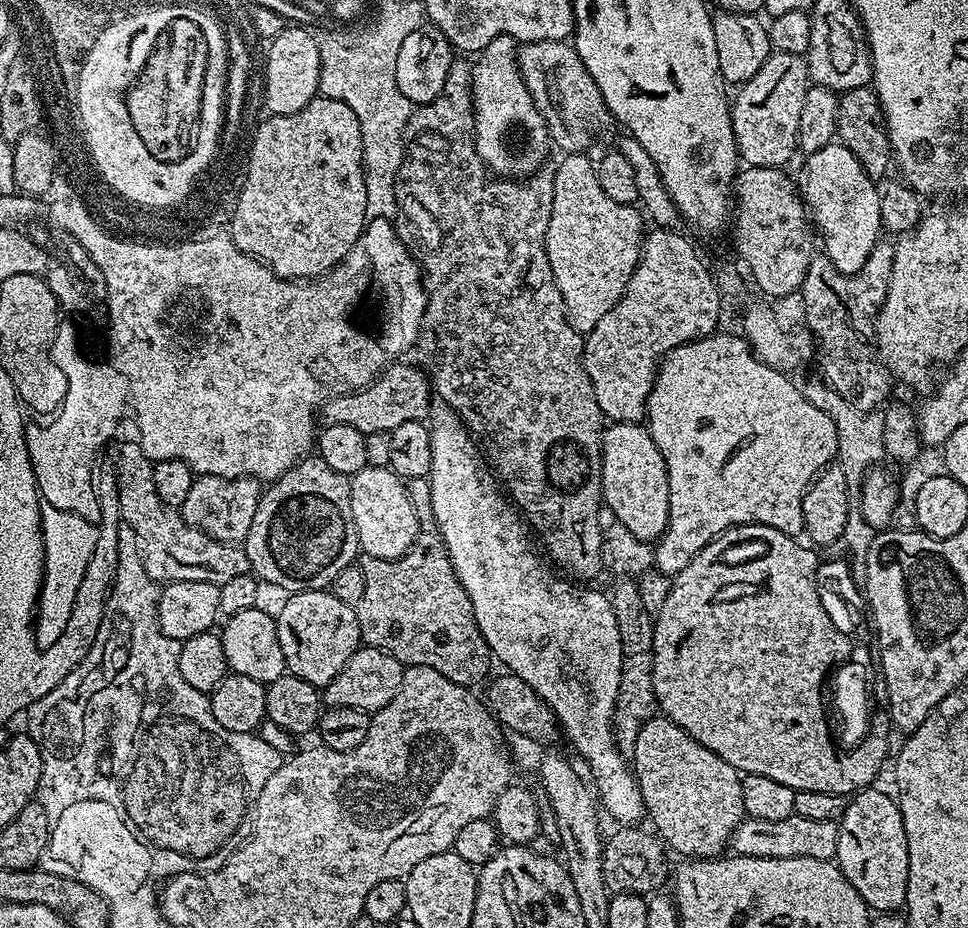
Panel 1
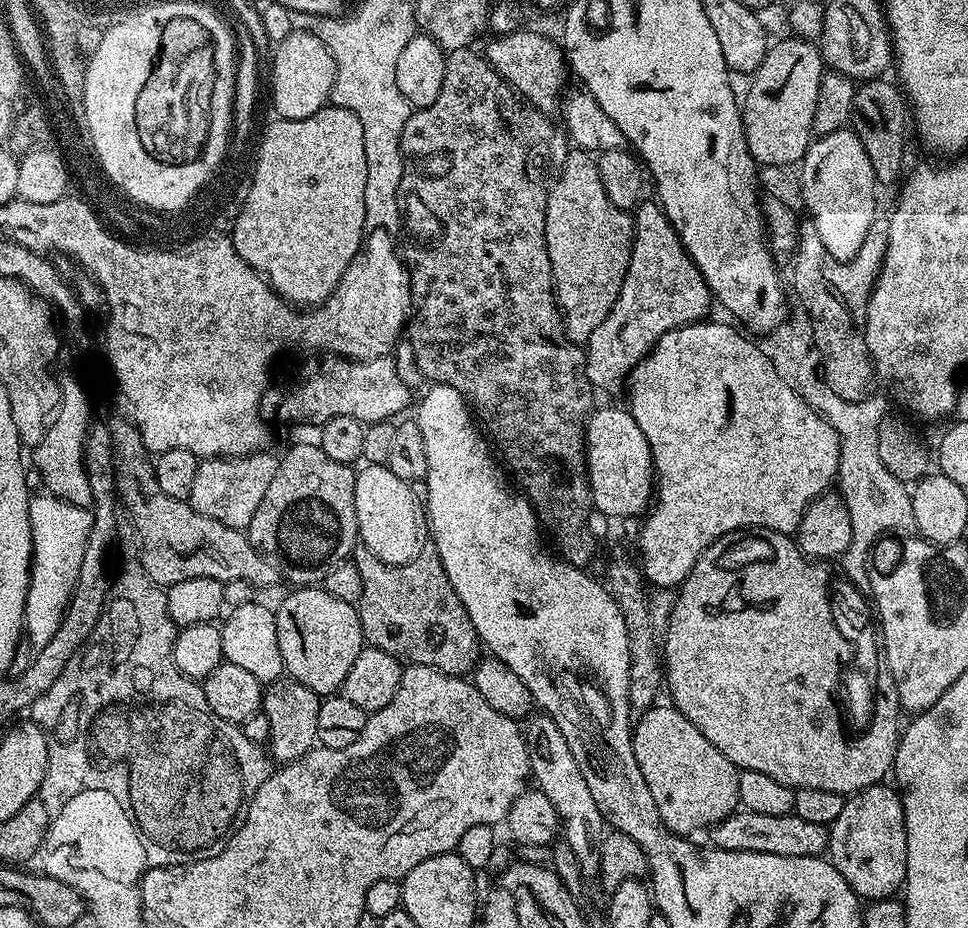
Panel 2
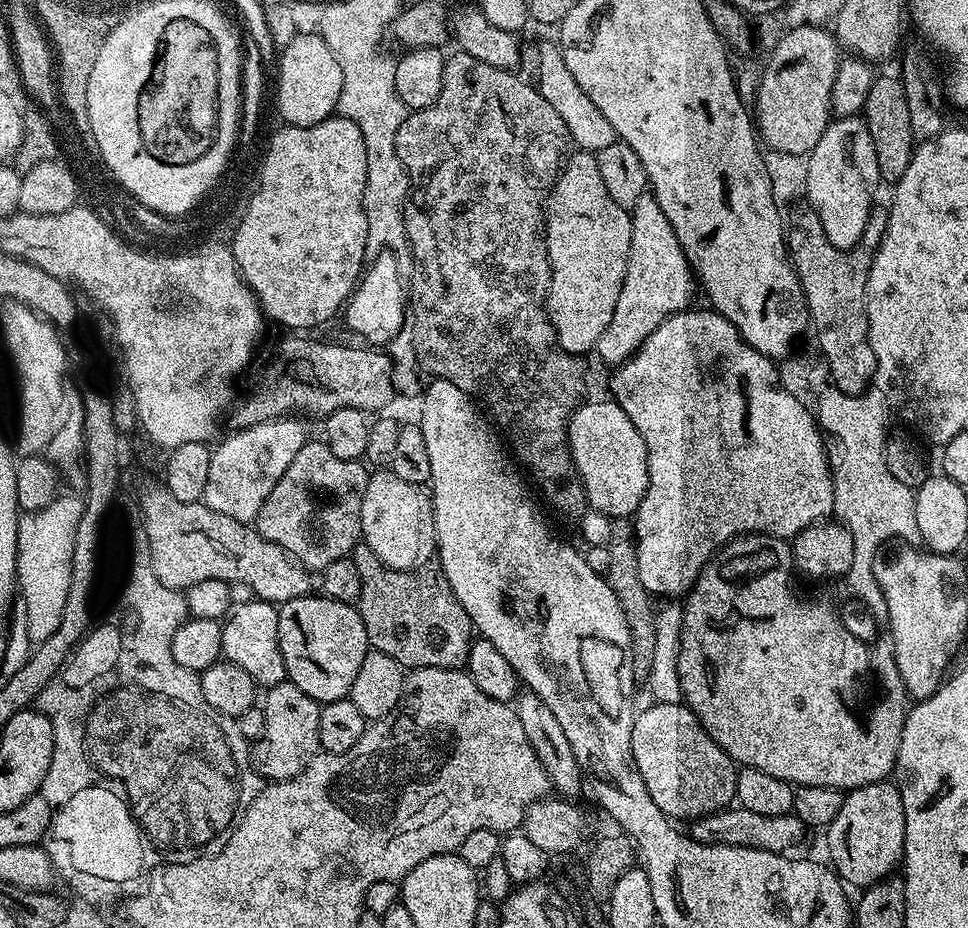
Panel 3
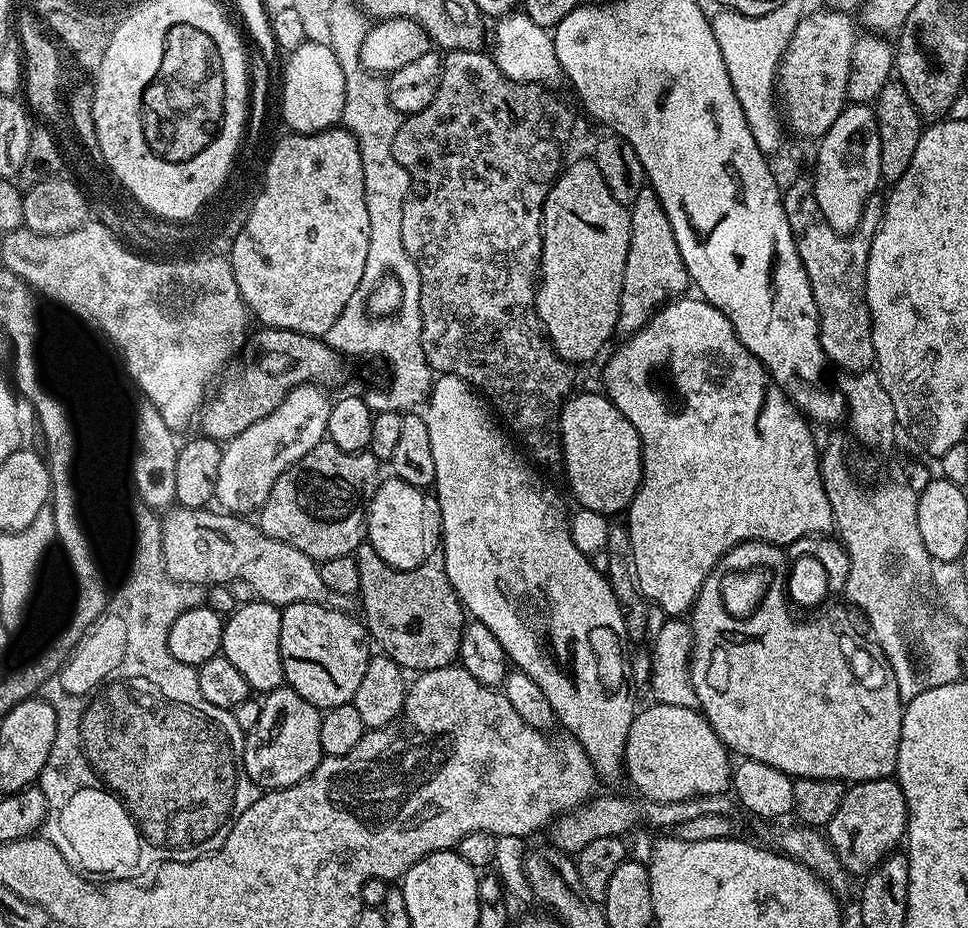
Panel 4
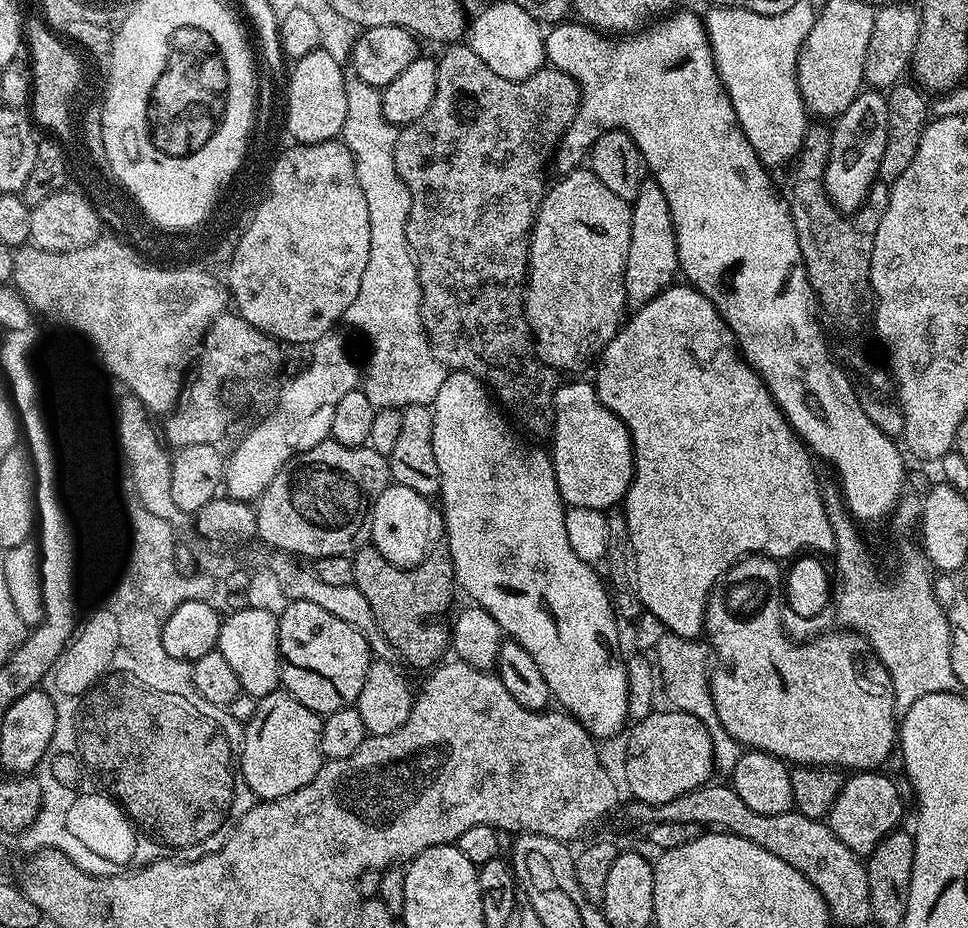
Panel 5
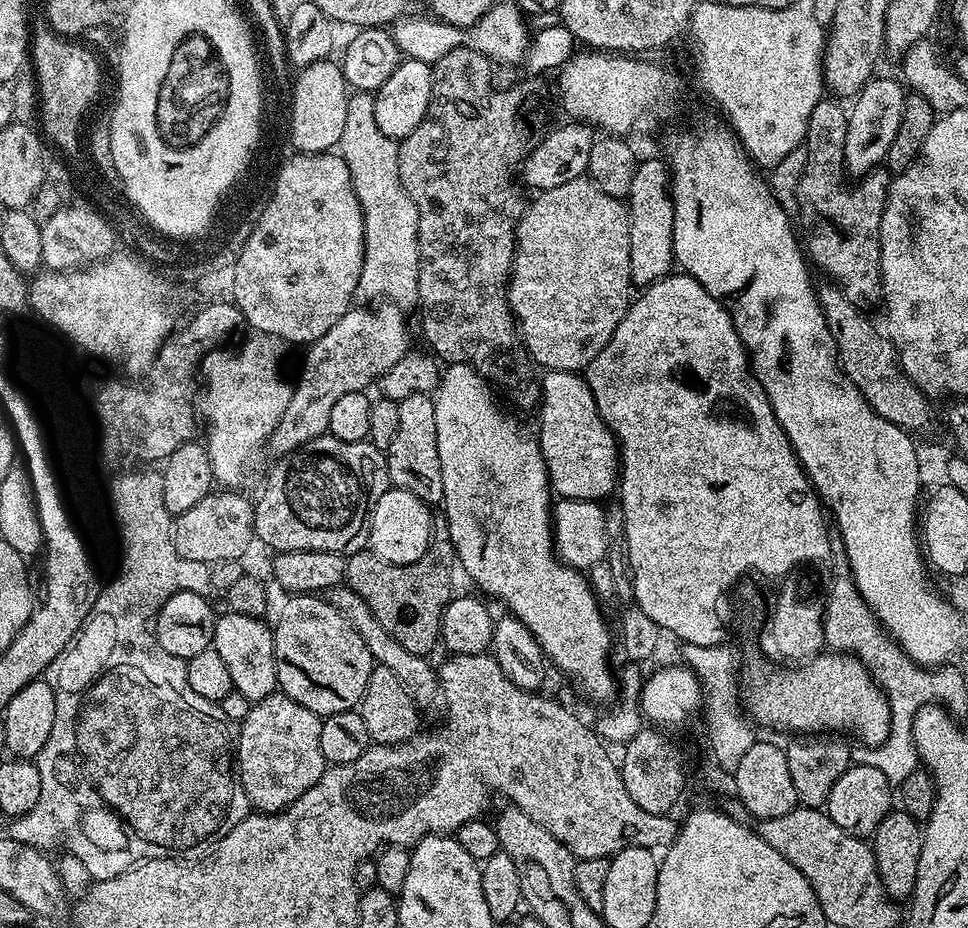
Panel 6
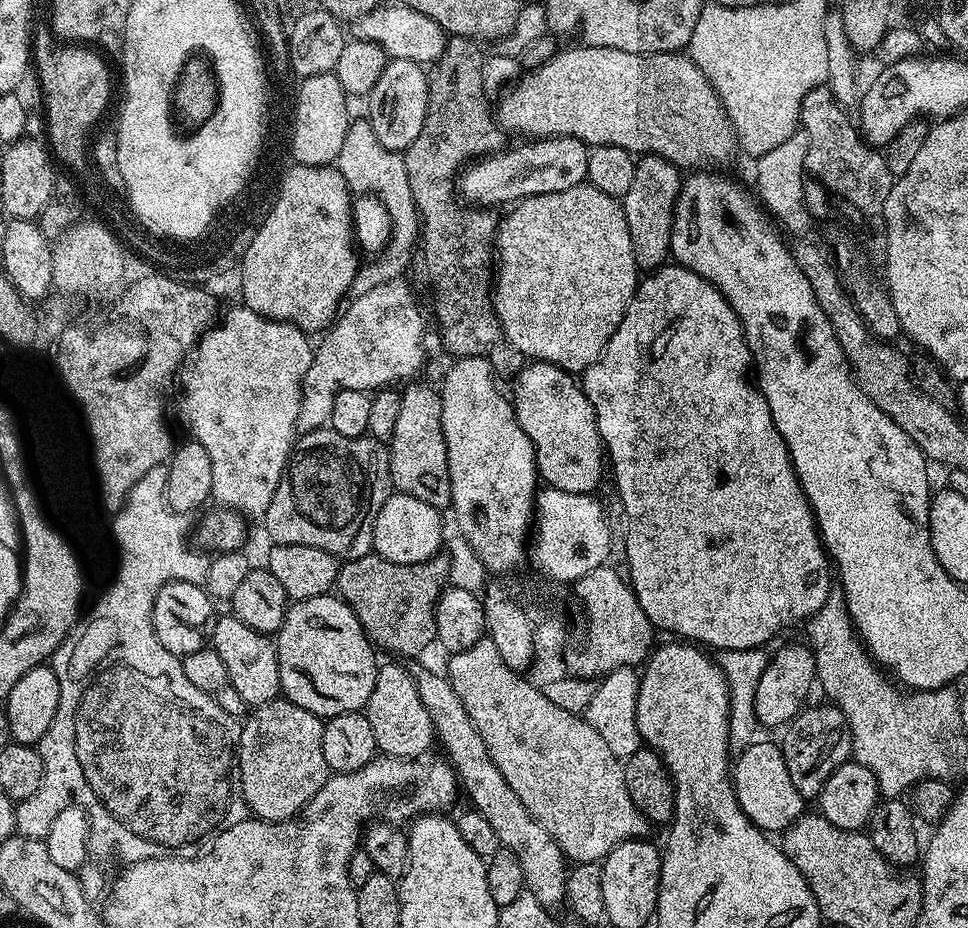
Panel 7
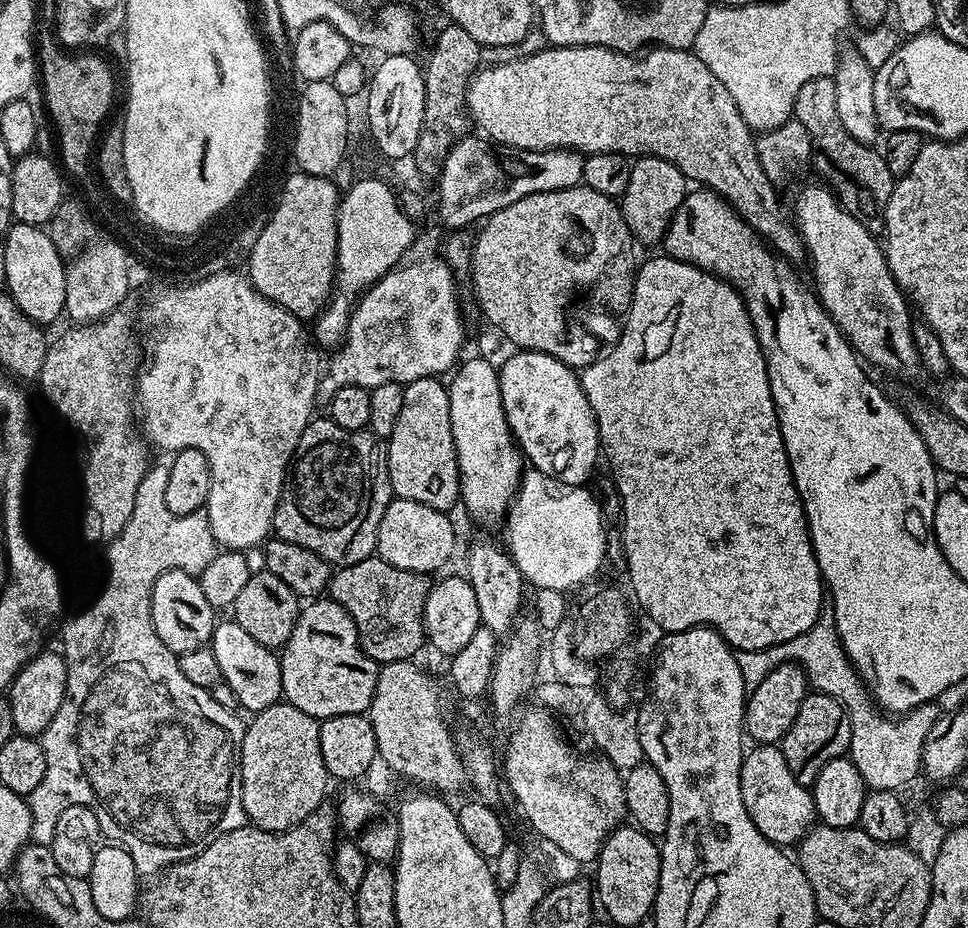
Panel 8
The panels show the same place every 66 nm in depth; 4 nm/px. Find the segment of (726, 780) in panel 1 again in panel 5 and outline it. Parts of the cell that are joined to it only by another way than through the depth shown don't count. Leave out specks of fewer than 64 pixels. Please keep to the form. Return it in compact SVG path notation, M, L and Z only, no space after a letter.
M653 710L631 725L628 749L624 752L624 780L631 795L642 802L665 804L709 783L714 776L714 746L708 727L694 714Z

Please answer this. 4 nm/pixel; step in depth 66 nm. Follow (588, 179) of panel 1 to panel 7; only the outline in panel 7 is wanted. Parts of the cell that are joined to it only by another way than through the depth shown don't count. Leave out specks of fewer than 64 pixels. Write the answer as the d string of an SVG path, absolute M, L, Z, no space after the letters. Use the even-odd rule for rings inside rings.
M585 182L571 187L570 190L563 190L558 193L526 196L512 210L513 212L505 220L501 219L499 221L496 229L494 241L494 283L490 289L492 308L496 312L500 328L504 332L507 347L510 346L514 351L528 356L524 358L527 358L529 361L553 364L558 366L563 372L583 374L604 353L604 347L608 344L608 339L612 337L614 330L618 330L618 326L628 309L628 304L632 301L632 295L636 292L638 269L636 267L636 259L634 258L634 246L630 242L630 226L626 226L626 214L624 213L623 203L617 197L610 194L602 194L602 190L598 190L594 185ZM566 236L568 236L568 312L564 312L564 310L550 310L550 306L536 306L536 268L534 266L538 266L536 262L540 262L540 260L536 260L536 254L540 254L538 250L540 250L540 246L544 242L548 242L548 240L566 240Z

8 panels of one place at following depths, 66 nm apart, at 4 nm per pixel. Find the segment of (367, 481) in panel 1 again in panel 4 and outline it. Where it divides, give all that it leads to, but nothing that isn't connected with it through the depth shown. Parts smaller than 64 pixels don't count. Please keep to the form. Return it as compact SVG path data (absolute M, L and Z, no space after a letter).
M384 478L377 483L376 491L371 493L366 504L366 540L391 568L410 570L429 559L431 548L439 549L442 544L440 535L440 509L430 507L423 491L410 482L395 478Z

